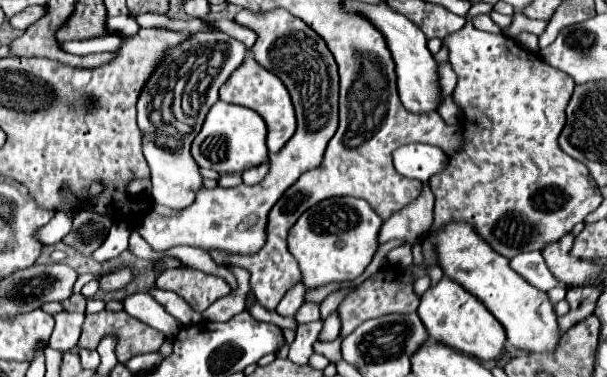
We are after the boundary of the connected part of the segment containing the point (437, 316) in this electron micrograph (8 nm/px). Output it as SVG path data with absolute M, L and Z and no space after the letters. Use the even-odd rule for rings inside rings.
M442 278L438 286L430 286L420 300L418 314L428 330L428 334L446 346L470 354L478 360L496 360L502 358L506 348L506 330L502 324L490 314L490 310L468 290L456 284L450 278Z

